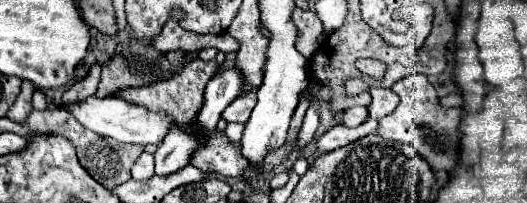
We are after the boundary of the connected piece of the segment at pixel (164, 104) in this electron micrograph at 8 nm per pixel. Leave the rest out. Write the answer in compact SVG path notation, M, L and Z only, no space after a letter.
M192 57L192 59L186 63L184 71L172 75L170 79L160 81L160 83L152 83L152 85L148 85L148 87L124 89L124 91L120 93L120 97L126 99L126 101L132 101L132 103L136 103L136 105L144 105L144 107L150 109L150 111L170 113L172 119L174 119L174 123L176 123L176 127L180 127L180 125L184 125L184 123L190 123L190 121L196 117L196 113L200 111L202 99L204 99L204 97L202 97L202 95L204 95L204 87L206 87L206 83L218 72L216 63L214 63L214 65L213 63L214 61L206 62L202 61L202 59L198 59L198 57Z

